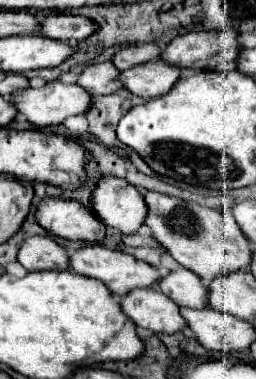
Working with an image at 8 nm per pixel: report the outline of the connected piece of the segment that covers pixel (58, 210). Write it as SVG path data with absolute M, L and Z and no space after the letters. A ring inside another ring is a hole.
M44 198L36 210L38 224L66 240L100 242L106 226L80 202L68 198Z

